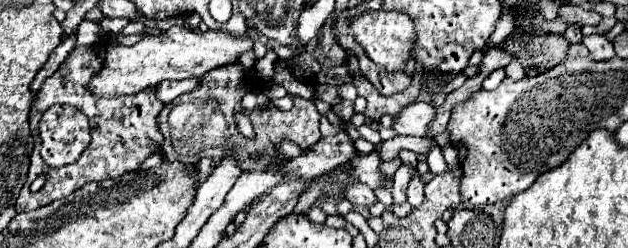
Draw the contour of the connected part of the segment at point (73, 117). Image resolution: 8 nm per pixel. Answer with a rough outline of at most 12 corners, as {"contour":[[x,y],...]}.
{"contour":[[55,104],[39,122],[41,158],[73,164],[91,142],[85,114]]}

